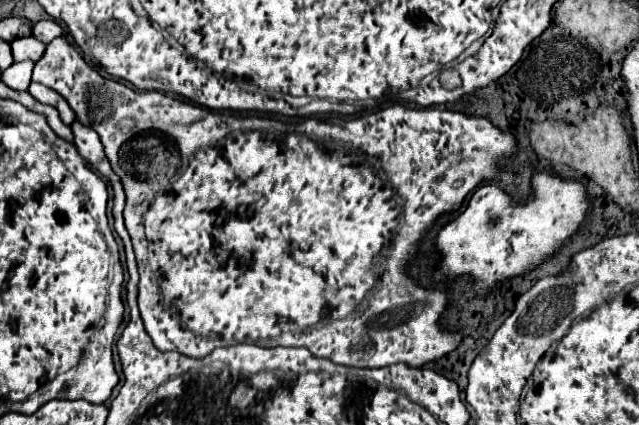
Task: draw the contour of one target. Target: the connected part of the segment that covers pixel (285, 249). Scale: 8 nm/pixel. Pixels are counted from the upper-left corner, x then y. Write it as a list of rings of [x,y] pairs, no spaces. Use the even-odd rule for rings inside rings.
[[[56,38],[46,44],[44,56],[36,62],[32,70],[32,82],[40,82],[60,96],[66,98],[70,108],[76,112],[78,120],[90,128],[94,128],[104,144],[104,152],[112,164],[112,170],[120,176],[124,190],[126,190],[126,208],[123,217],[126,229],[131,237],[136,260],[138,260],[139,283],[138,306],[140,316],[144,320],[144,328],[154,340],[154,346],[162,352],[174,350],[192,358],[204,358],[218,346],[234,346],[242,342],[250,342],[263,347],[299,347],[306,346],[314,356],[328,358],[342,366],[356,366],[356,368],[384,368],[392,364],[408,364],[408,366],[422,366],[430,360],[436,360],[450,350],[454,350],[462,334],[448,334],[440,330],[438,316],[446,308],[446,294],[442,290],[424,290],[416,286],[410,278],[406,278],[406,262],[416,258],[418,254],[418,238],[424,234],[430,224],[442,214],[456,210],[464,196],[484,178],[500,178],[504,184],[512,184],[514,176],[500,168],[500,158],[510,156],[516,150],[516,140],[508,132],[500,132],[492,126],[486,118],[466,116],[460,112],[450,110],[414,110],[404,106],[390,106],[374,114],[366,114],[362,118],[344,120],[344,118],[330,118],[322,120],[306,120],[298,124],[284,124],[278,120],[266,120],[258,116],[230,116],[210,112],[208,108],[198,108],[186,104],[174,96],[160,94],[160,92],[138,92],[120,84],[118,80],[102,78],[96,70],[92,70],[84,58],[64,40]],[[192,160],[200,160],[196,166],[196,180],[180,180],[188,170]],[[456,182],[462,186],[454,188]],[[382,248],[385,249],[385,258],[380,258]]]

